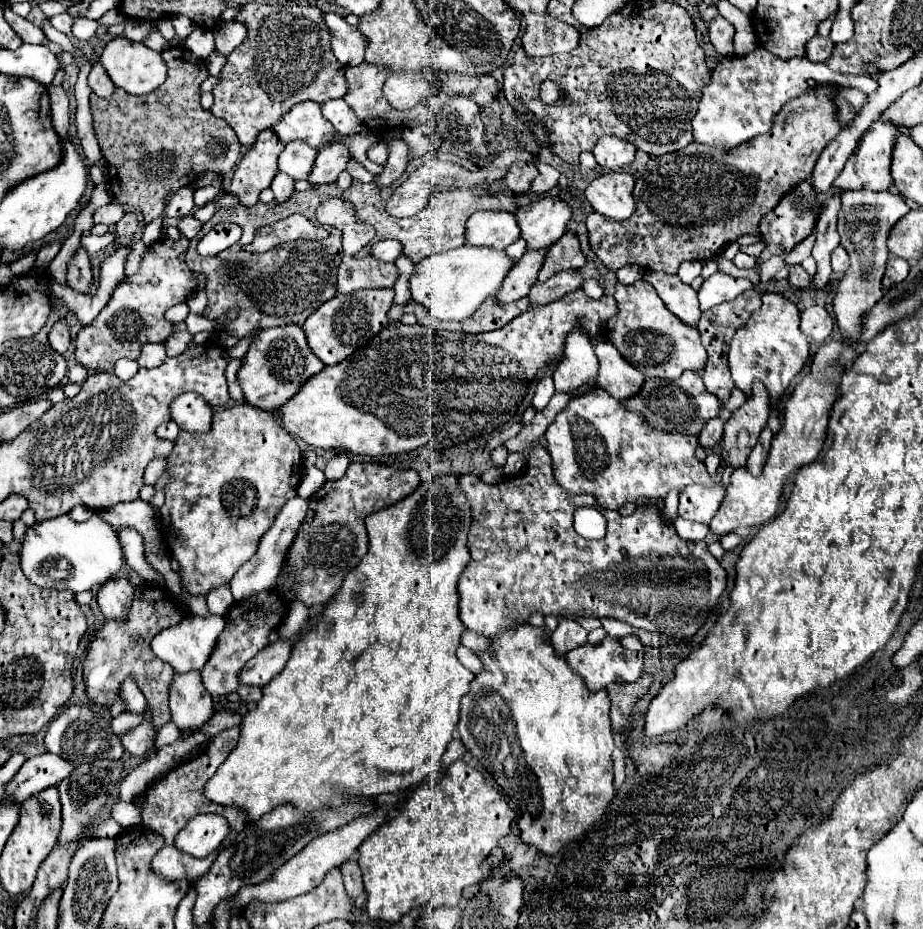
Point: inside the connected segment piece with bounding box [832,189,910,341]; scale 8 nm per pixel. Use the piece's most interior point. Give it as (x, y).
(864, 222)

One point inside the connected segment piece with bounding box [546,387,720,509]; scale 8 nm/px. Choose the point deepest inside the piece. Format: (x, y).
(598, 448)

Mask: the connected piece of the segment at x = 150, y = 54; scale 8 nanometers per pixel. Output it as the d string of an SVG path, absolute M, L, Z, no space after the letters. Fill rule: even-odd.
M116 37L106 43L106 47L100 55L100 63L106 69L112 83L116 87L122 87L130 95L146 95L146 93L158 89L158 85L162 85L162 81L166 81L166 63L164 63L162 55L148 49L144 43L134 43L124 37Z

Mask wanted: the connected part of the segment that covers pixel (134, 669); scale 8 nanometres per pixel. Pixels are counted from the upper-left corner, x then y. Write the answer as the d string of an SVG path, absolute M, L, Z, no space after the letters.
M144 583L136 587L136 597L132 601L132 607L128 609L128 615L120 621L106 619L104 625L96 631L96 637L92 639L86 659L84 659L84 683L88 697L98 705L110 705L114 701L122 681L126 675L134 675L138 687L142 689L154 717L154 727L160 729L164 723L170 721L170 709L168 709L168 683L174 675L174 669L166 665L162 659L154 657L150 649L150 641L156 633L162 629L176 625L176 621L182 621L186 617L186 609L182 609L176 601L166 597L166 591L160 585Z

